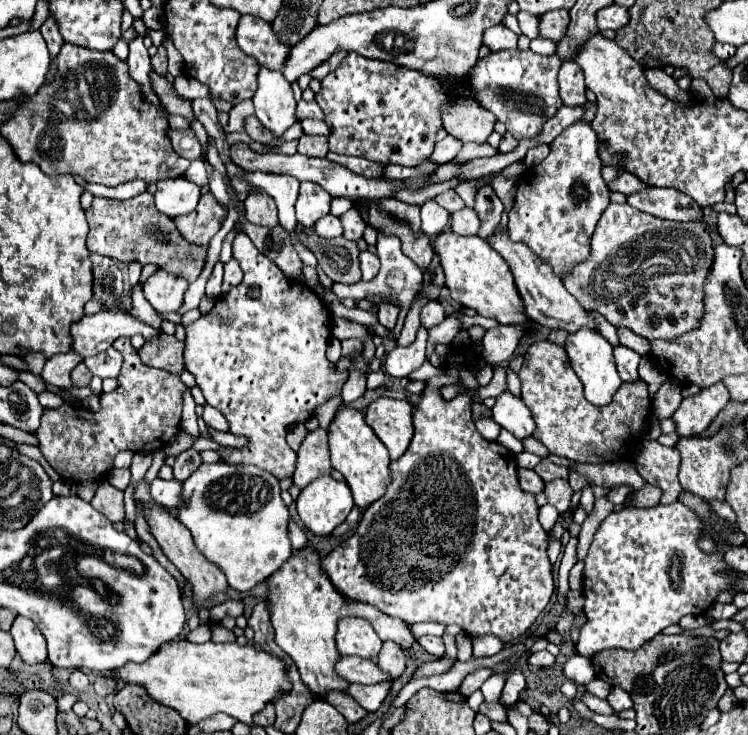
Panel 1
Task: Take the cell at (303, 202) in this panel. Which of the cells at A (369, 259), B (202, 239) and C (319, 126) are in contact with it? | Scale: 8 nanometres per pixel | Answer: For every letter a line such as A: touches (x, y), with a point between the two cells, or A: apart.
A: apart
B: apart
C: apart

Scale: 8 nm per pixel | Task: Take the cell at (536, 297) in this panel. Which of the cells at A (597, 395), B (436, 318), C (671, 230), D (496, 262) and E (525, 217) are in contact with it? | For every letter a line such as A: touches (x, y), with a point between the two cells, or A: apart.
A: touches (583, 327)
B: apart
C: touches (574, 297)
D: touches (513, 278)
E: touches (535, 254)

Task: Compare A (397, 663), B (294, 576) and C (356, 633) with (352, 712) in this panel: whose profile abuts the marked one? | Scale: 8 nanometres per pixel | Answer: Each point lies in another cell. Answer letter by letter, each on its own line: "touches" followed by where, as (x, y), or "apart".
A: apart
B: touches (334, 689)
C: apart

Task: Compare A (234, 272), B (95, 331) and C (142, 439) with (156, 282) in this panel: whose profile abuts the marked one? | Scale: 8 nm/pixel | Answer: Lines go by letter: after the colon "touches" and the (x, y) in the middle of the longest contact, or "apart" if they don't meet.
A: apart
B: apart
C: apart

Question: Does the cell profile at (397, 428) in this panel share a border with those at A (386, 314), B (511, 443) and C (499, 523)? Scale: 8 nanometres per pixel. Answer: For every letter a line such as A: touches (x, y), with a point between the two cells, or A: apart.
A: apart
B: apart
C: touches (412, 436)

